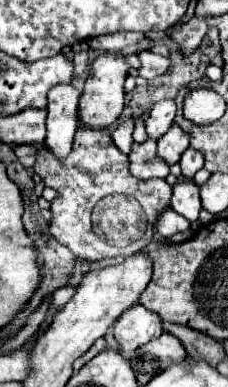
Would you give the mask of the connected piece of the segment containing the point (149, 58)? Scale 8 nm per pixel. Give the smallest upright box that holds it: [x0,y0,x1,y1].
[137,51,169,79]

